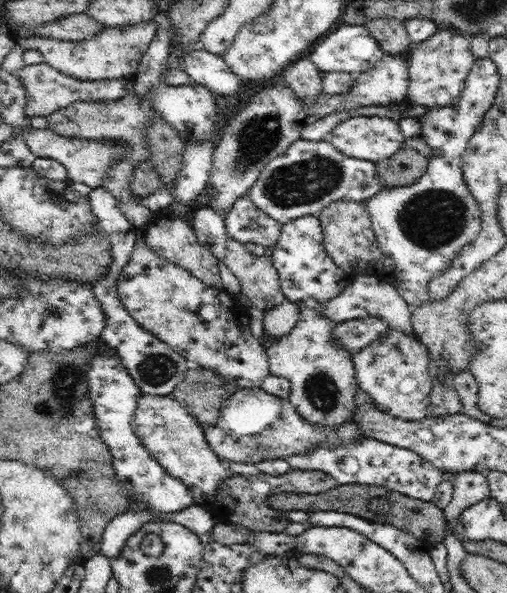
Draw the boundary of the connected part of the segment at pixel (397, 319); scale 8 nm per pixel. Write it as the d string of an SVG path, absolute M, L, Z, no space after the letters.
M357 274L352 280L349 280L345 289L337 297L333 297L331 301L325 303L323 316L327 316L334 324L346 323L354 318L363 319L367 316L379 316L380 319L387 321L388 327L393 331L414 335L410 307L406 299L401 297L393 285L380 280L377 276Z

